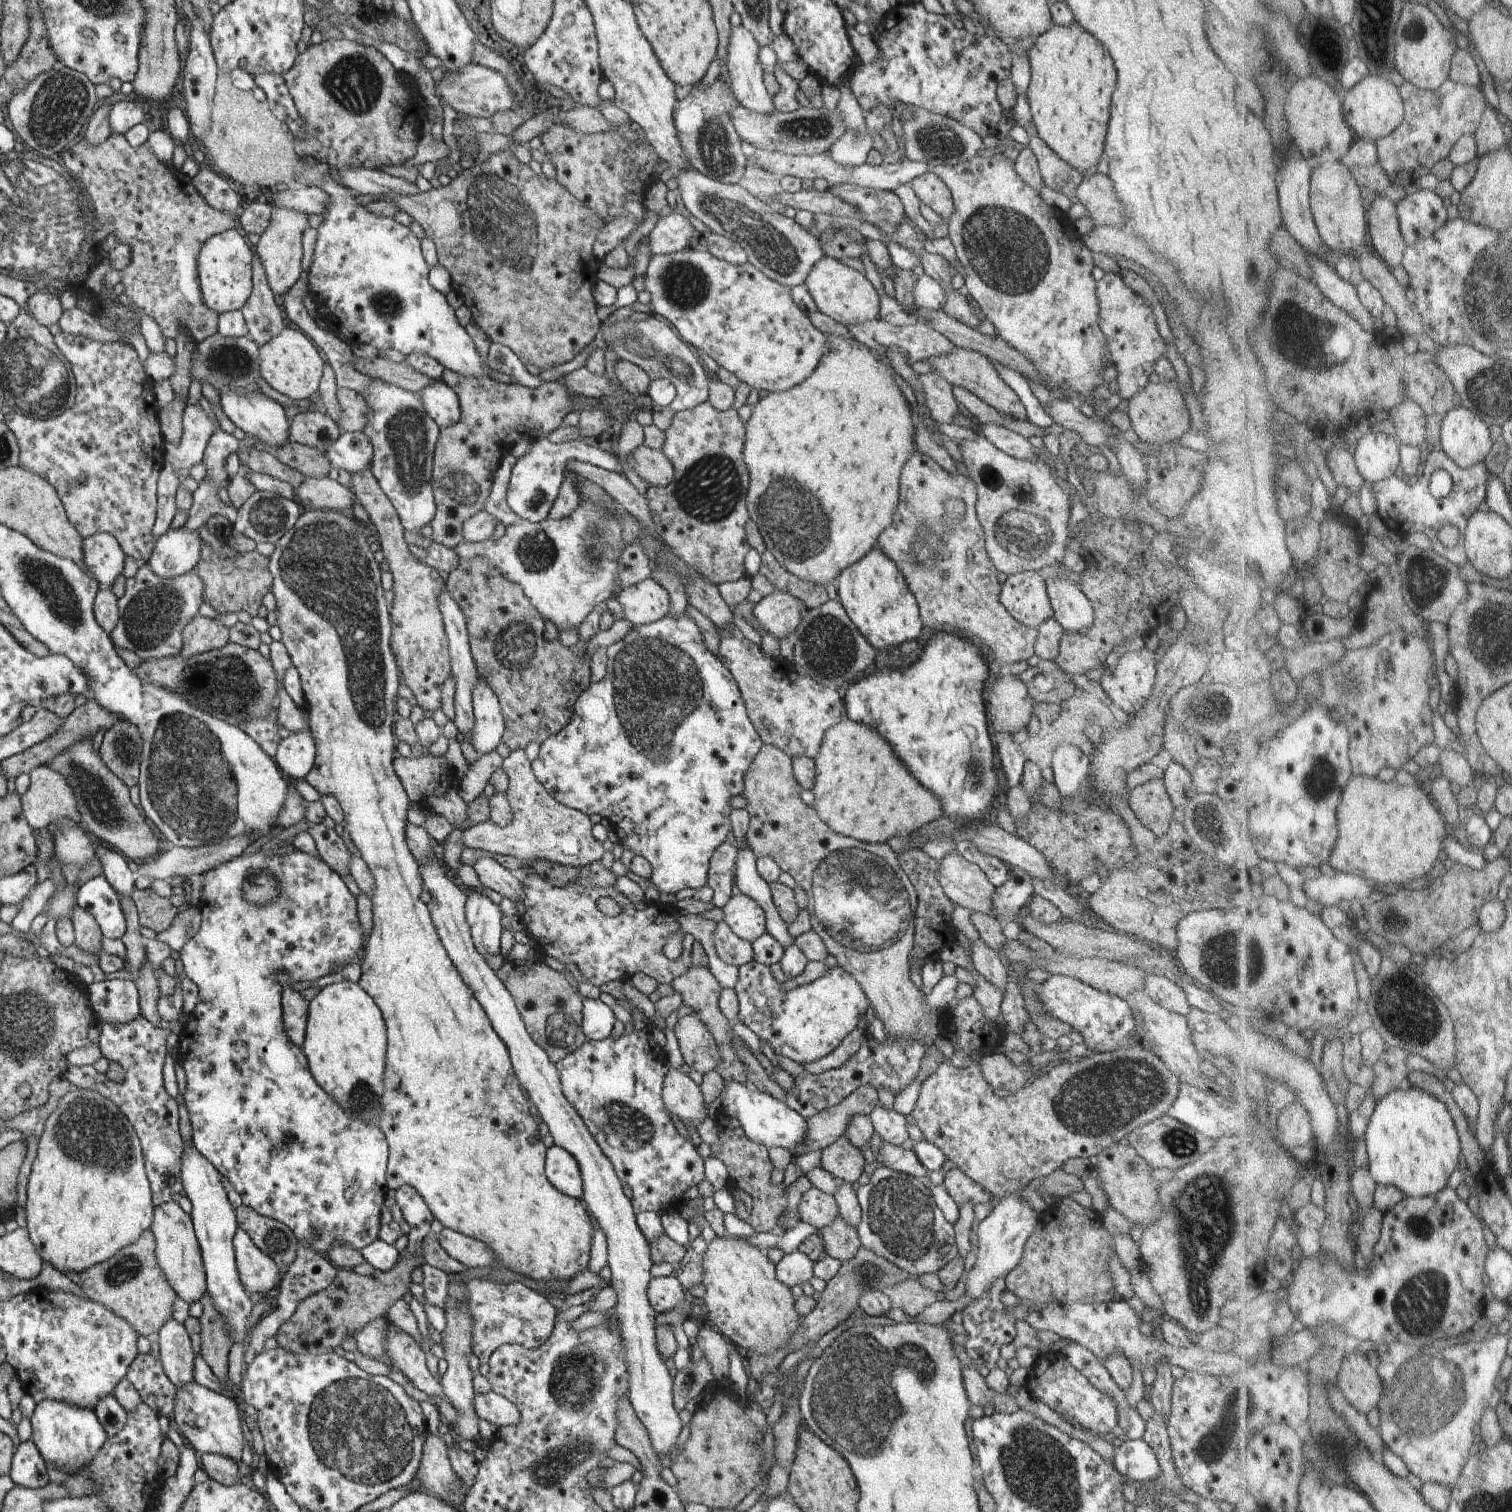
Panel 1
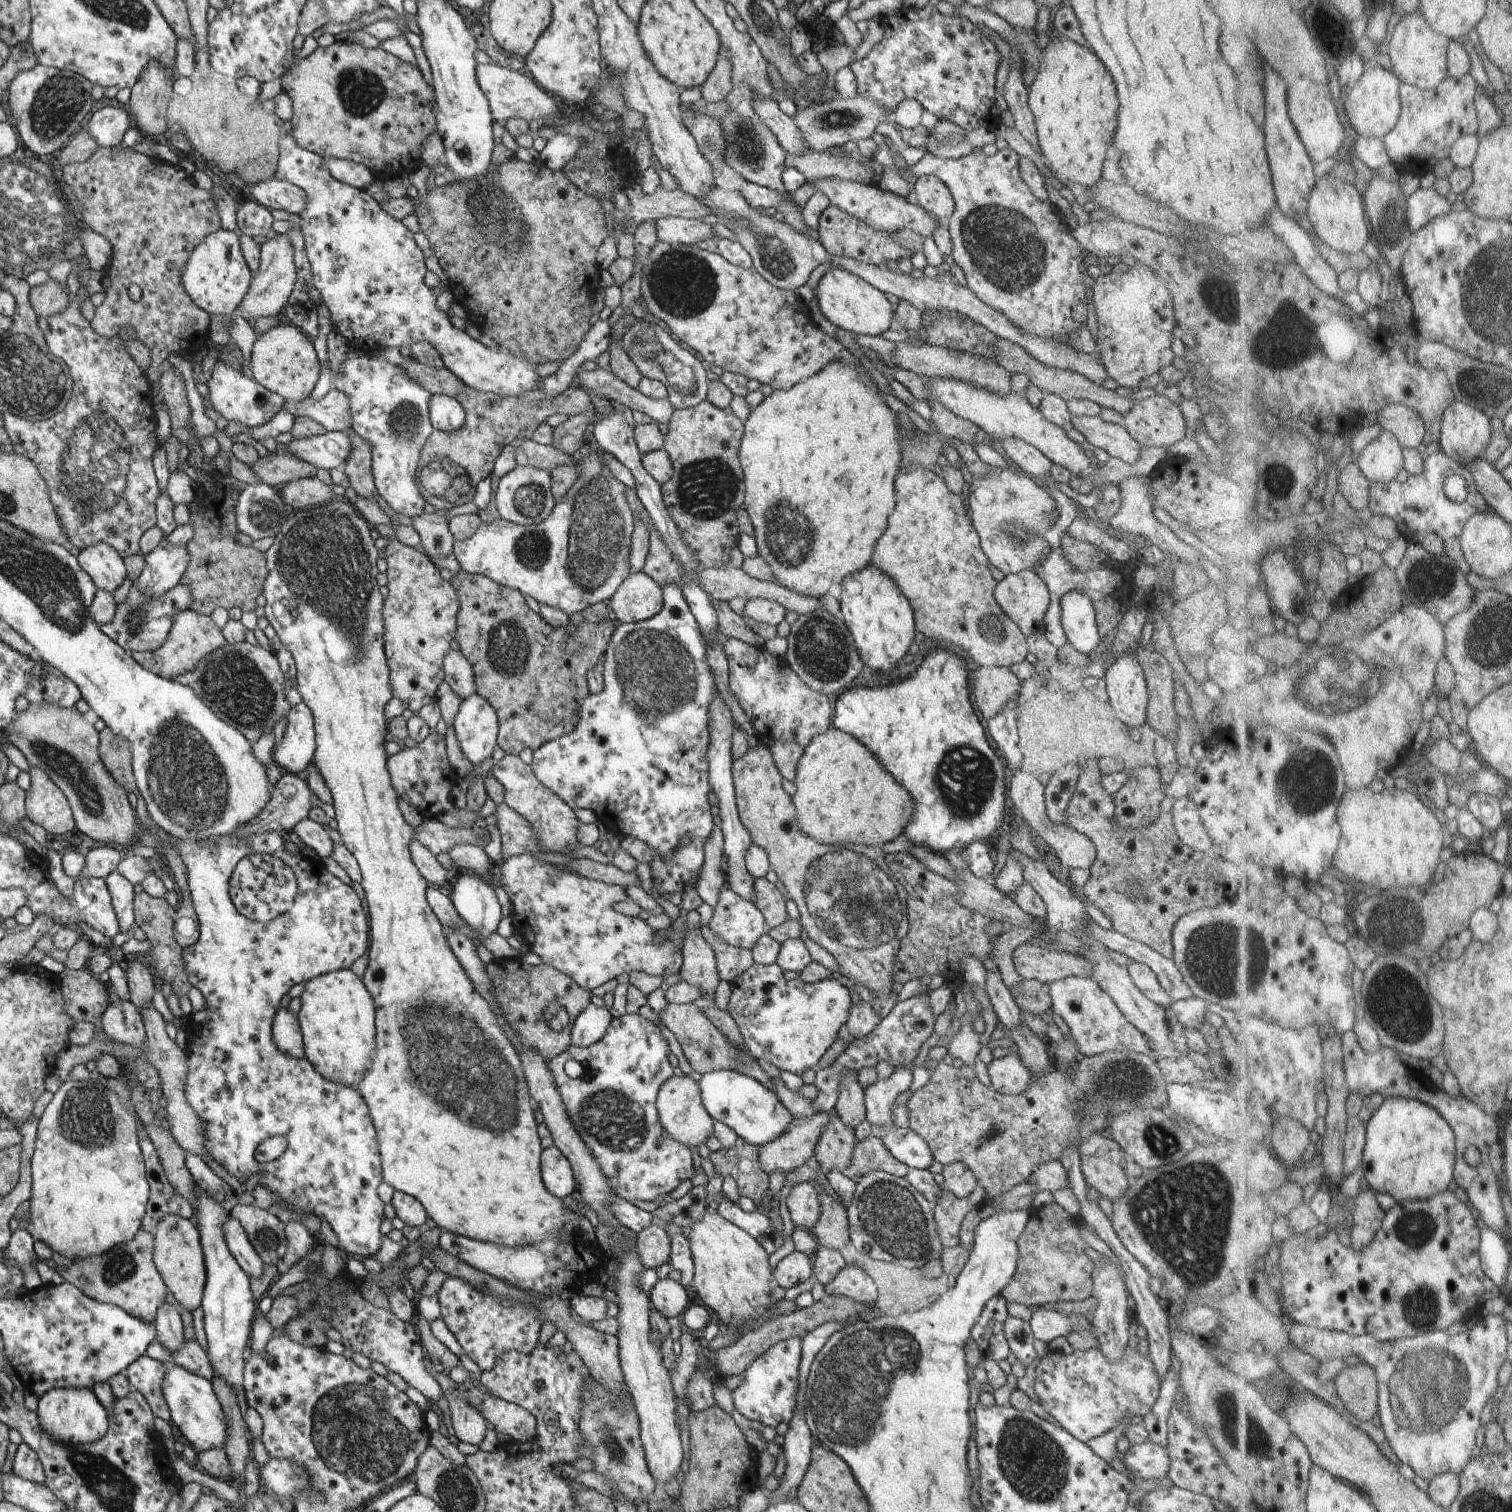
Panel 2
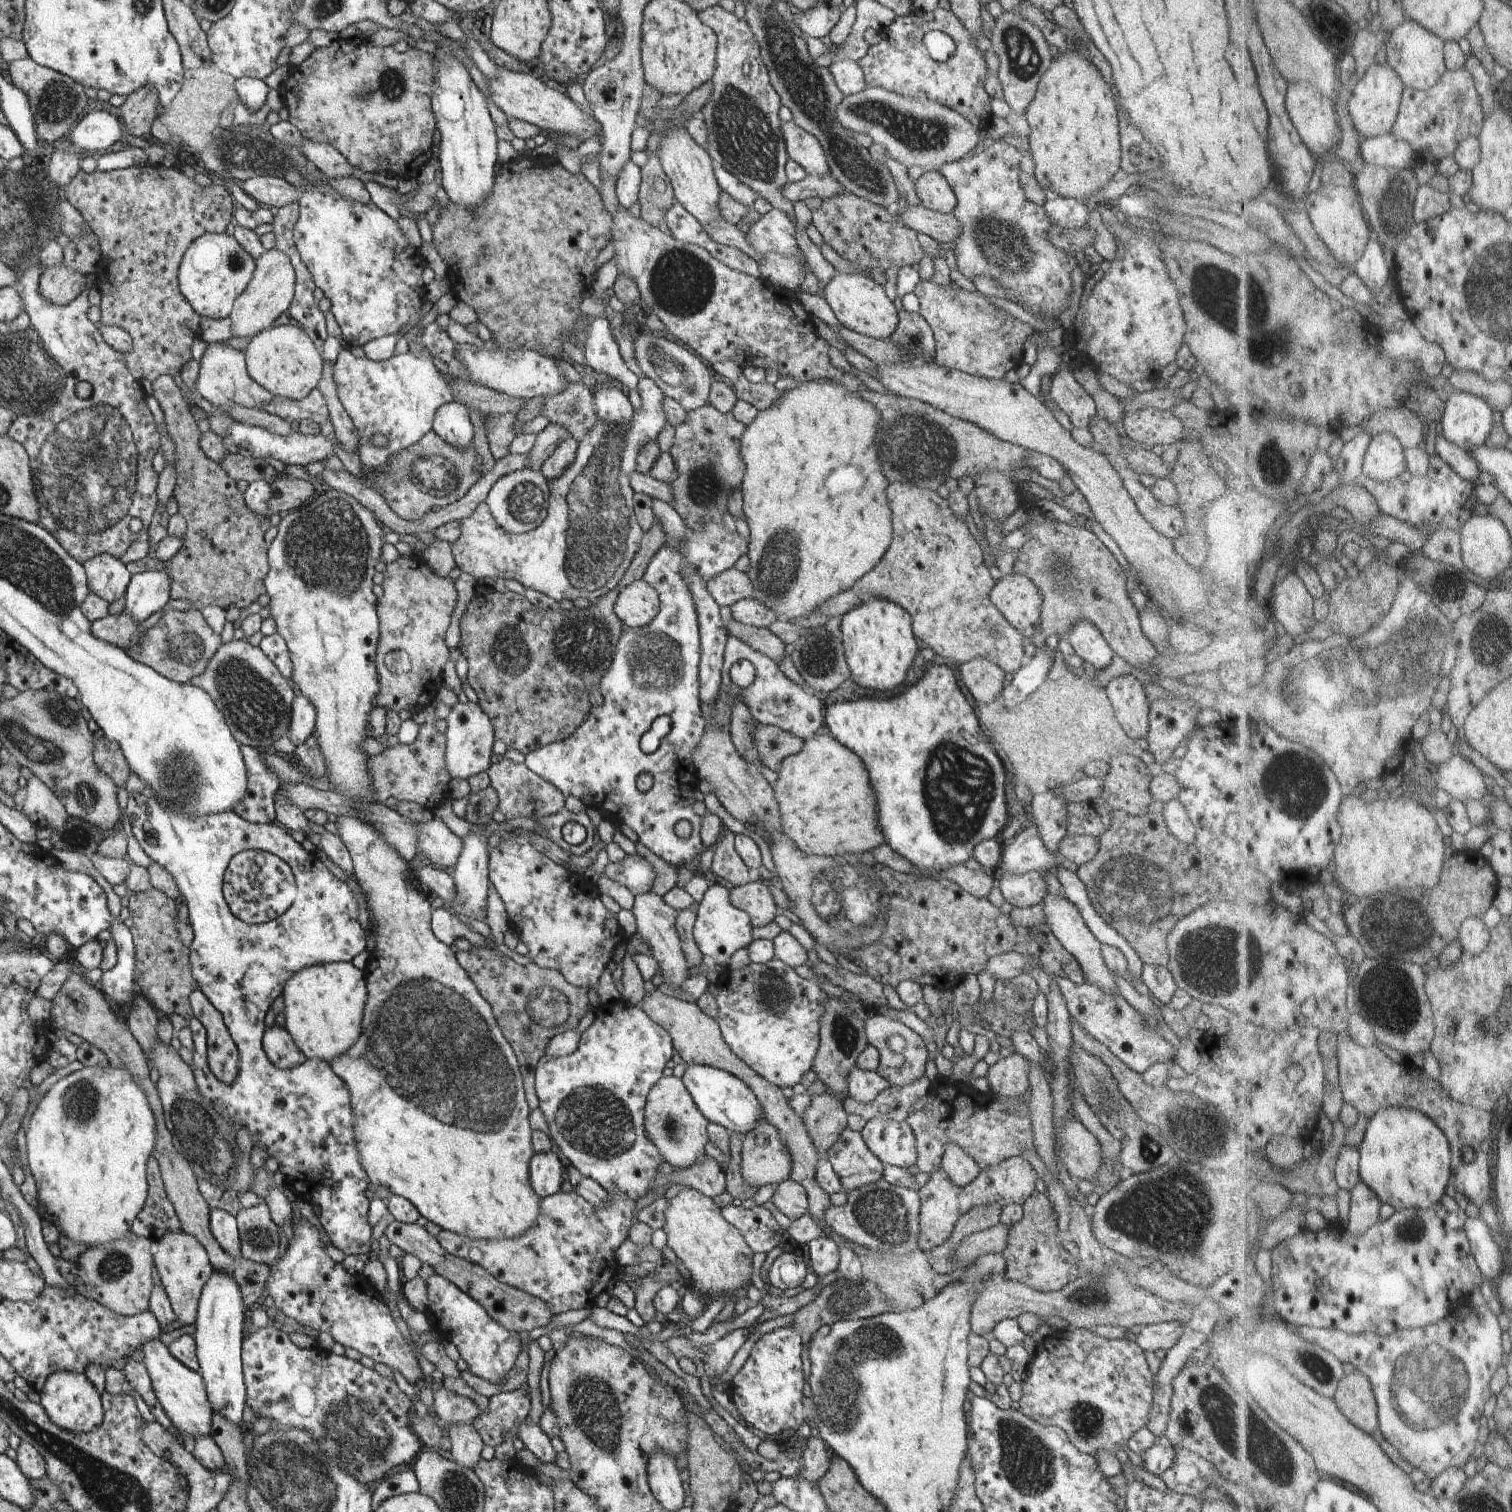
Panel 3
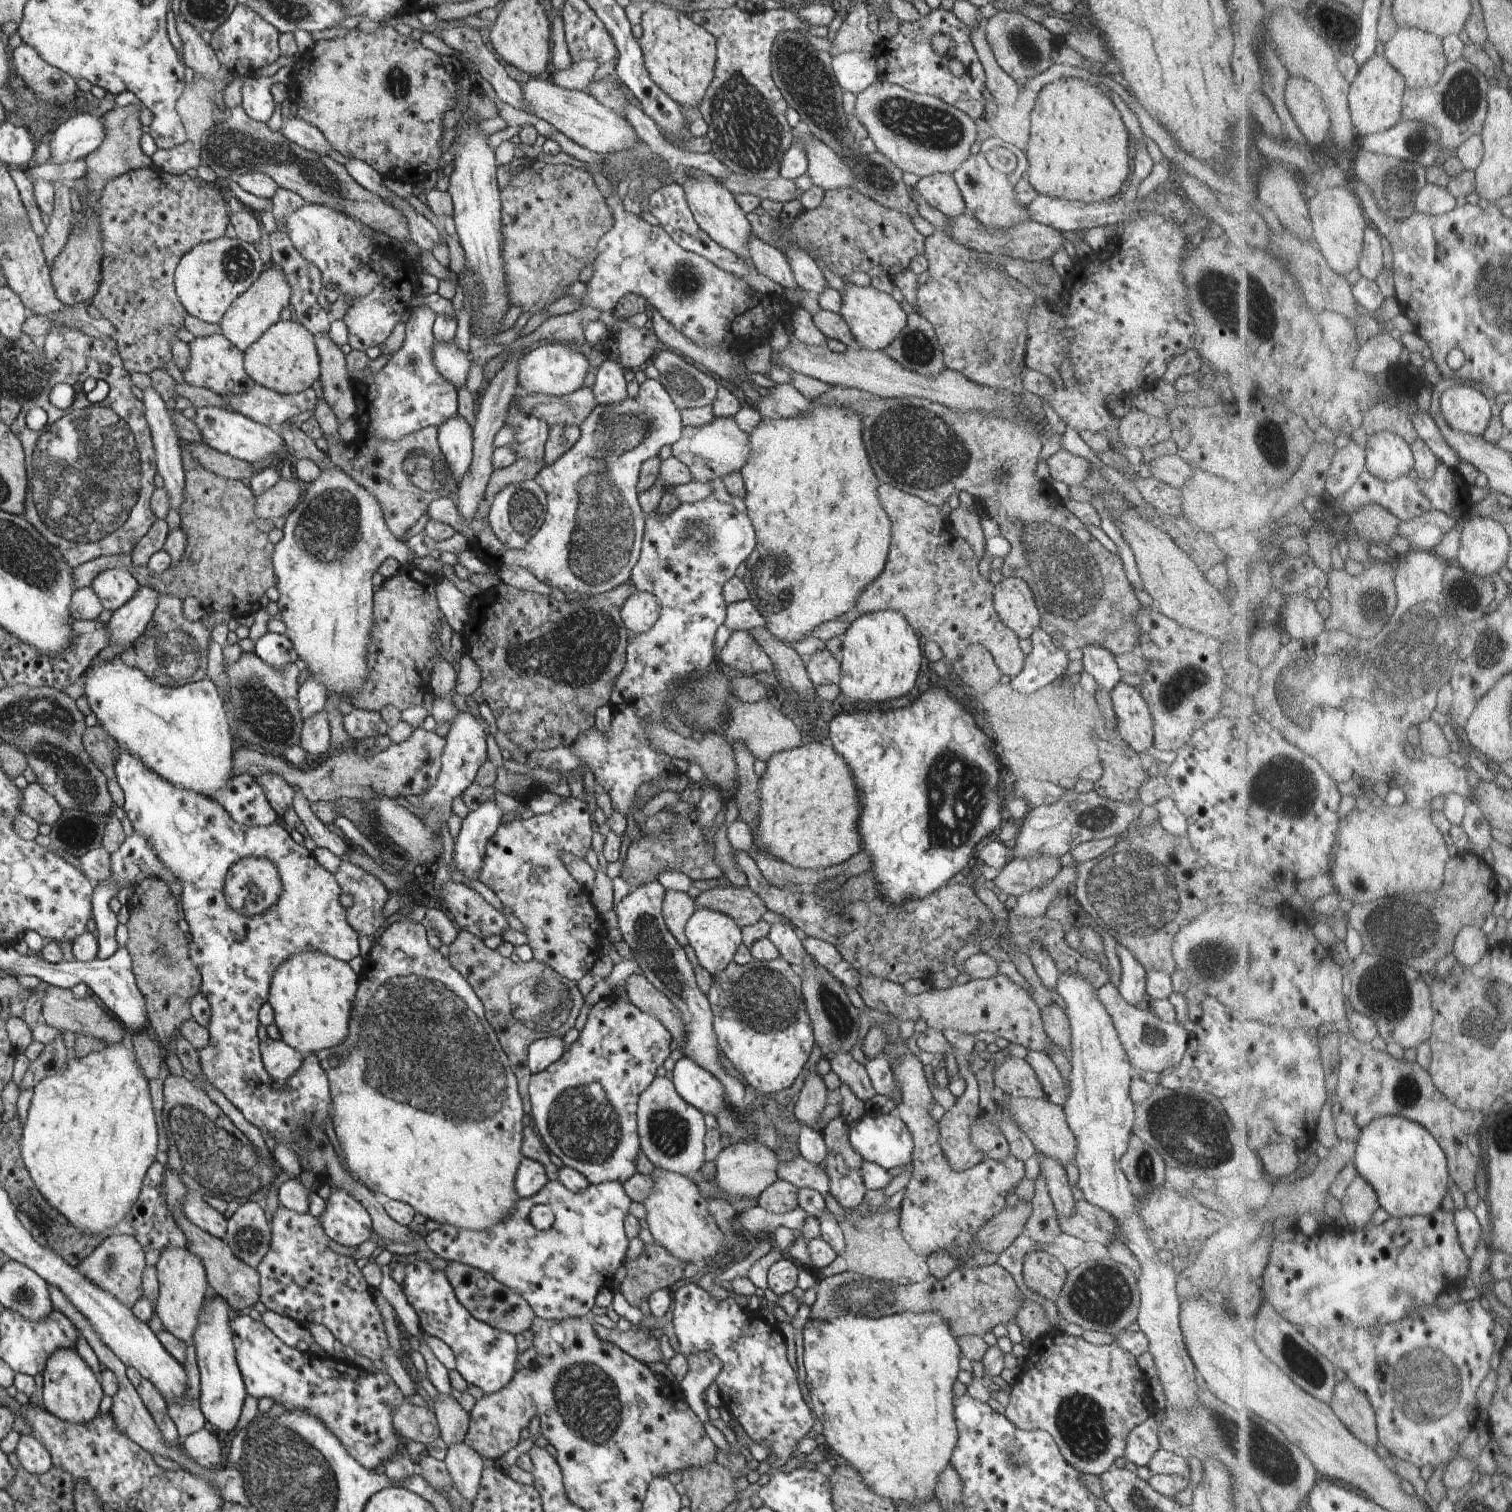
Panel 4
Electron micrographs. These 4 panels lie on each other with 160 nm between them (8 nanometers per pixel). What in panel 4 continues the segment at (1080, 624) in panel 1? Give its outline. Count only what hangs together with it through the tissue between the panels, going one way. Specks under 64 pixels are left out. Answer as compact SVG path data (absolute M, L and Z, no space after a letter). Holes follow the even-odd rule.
M1086 646L1082 652L1084 671L1092 676L1098 688L1111 693L1123 674L1115 662L1115 657L1102 646Z

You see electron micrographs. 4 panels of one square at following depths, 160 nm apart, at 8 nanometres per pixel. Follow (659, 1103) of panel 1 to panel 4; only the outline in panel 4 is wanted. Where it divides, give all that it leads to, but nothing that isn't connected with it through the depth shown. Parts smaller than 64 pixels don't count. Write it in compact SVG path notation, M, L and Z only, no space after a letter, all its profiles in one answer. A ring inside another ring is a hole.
M611 995L594 1004L578 1040L549 1068L530 1076L529 1114L550 1152L565 1166L580 1172L589 1184L615 1181L623 1185L630 1180L637 1173L636 1156L641 1149L637 1131L638 1098L657 1078L658 1067L670 1057L673 1047L673 1037L666 1026L656 1016L638 1010L630 1000Z

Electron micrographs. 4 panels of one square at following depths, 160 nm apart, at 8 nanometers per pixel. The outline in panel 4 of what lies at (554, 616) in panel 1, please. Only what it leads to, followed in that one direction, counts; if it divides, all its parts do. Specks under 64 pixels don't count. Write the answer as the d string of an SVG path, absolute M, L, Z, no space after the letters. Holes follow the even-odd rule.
M646 380L640 385L636 398L627 397L622 402L597 404L581 425L581 436L576 444L562 454L556 462L546 465L534 478L534 482L544 490L547 507L544 523L532 536L524 550L508 550L493 534L484 518L489 516L489 506L480 502L476 516L466 522L458 514L457 506L448 496L434 500L428 508L431 520L448 524L454 533L462 533L468 538L469 549L482 560L499 570L506 568L508 574L513 569L527 568L537 580L561 590L563 593L578 592L581 596L595 596L624 584L630 579L632 570L641 556L641 545L645 532L645 517L638 502L637 483L642 464L658 456L665 445L674 445L682 435L682 412L672 401L666 388L658 380Z

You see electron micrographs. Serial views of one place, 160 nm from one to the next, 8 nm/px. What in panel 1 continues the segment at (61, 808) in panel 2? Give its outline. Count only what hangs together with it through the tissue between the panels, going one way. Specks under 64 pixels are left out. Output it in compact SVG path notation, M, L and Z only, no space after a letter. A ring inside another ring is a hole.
M48 765L30 772L29 789L21 796L23 813L33 829L43 829L62 819L81 822L74 791L59 772Z

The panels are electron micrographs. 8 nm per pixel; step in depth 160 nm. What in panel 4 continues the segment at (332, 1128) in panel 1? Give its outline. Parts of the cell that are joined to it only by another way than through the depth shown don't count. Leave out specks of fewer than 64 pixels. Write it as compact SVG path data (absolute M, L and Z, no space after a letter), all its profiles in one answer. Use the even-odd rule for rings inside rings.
M122 748L122 754L118 756L118 761L115 765L115 774L117 782L120 784L125 796L124 812L126 813L128 820L132 823L134 831L138 832L138 834L144 834L146 838L151 840L151 844L155 847L157 855L163 860L164 864L166 864L168 870L176 876L176 881L182 887L180 898L183 899L184 917L192 934L191 958L194 960L196 967L199 968L199 971L203 972L203 989L200 994L208 1000L211 1010L210 1024L208 1024L210 1043L208 1046L198 1051L201 1073L214 1084L214 1088L218 1088L218 1090L220 1090L220 1092L222 1092L222 1094L224 1094L224 1096L226 1096L226 1098L242 1112L242 1115L250 1122L250 1124L256 1126L260 1130L260 1133L262 1132L262 1135L266 1136L266 1134L268 1134L268 1136L272 1136L272 1138L276 1140L276 1143L282 1142L282 1144L289 1144L290 1148L298 1155L298 1152L300 1152L300 1146L298 1146L298 1138L300 1138L298 1128L304 1126L304 1122L310 1120L312 1124L320 1124L320 1127L324 1129L326 1120L334 1114L335 1104L331 1100L330 1080L327 1078L327 1072L320 1066L318 1057L315 1054L308 1054L304 1056L298 1072L292 1074L292 1076L285 1081L278 1080L278 1088L274 1088L274 1078L272 1078L270 1072L268 1072L267 1068L262 1064L263 1058L260 1058L260 1050L262 1049L260 1038L258 1038L258 1042L256 1042L258 1010L262 1008L262 1004L270 997L271 979L274 977L276 970L279 969L285 961L288 961L288 958L292 958L294 954L310 952L310 950L320 950L323 951L324 954L331 955L333 958L346 963L349 963L354 956L360 954L360 950L358 950L359 935L356 934L354 928L351 927L351 924L347 922L347 911L342 908L342 904L340 904L340 900L338 900L338 898L340 898L340 892L343 892L343 890L340 890L341 887L339 886L338 880L334 878L334 874L330 874L330 872L326 870L326 876L324 876L324 868L318 866L318 862L314 860L312 853L308 852L303 844L296 844L296 842L292 840L292 836L286 832L284 826L280 826L280 824L276 824L276 822L270 826L242 826L239 823L236 823L220 804L216 804L216 802L212 802L210 799L202 797L200 794L196 794L196 792L192 792L192 790L182 790L182 788L175 786L174 783L168 782L168 780L162 778L160 774L156 774L154 770L151 770L142 759L136 758L135 755L130 754L130 752L124 748ZM250 856L254 856L254 858L268 858L268 860L278 868L282 892L280 892L276 904L274 904L271 909L264 910L262 914L246 916L246 914L240 914L238 910L234 910L234 908L228 904L226 894L224 894L224 886L226 884L226 874L228 874L228 870L230 870L238 860L250 858ZM331 1188L331 1191L325 1200L326 1210L319 1218L323 1222L324 1231L337 1247L344 1251L353 1251L370 1239L370 1214L346 1190Z

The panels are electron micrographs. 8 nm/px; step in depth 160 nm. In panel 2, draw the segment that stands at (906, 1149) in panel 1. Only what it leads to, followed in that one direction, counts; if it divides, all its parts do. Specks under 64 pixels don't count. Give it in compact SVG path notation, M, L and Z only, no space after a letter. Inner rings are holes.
M872 1134L862 1141L856 1140L848 1175L857 1180L872 1172L880 1171L903 1178L908 1174L908 1170L911 1169L902 1162L898 1162L888 1152L884 1142Z

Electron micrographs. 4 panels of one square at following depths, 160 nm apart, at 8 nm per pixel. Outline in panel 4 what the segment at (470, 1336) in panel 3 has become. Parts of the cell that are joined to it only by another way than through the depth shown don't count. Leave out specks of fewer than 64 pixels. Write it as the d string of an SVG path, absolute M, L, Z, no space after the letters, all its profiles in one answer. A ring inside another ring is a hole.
M412 1255L402 1256L404 1264L404 1280L402 1280L403 1294L419 1319L419 1325L423 1333L428 1333L440 1338L454 1354L456 1360L456 1370L468 1384L479 1387L485 1393L494 1393L507 1386L514 1377L514 1366L517 1363L517 1344L512 1334L497 1330L486 1322L477 1320L464 1308L456 1299L454 1290L442 1270L433 1270L428 1262L421 1260L420 1257Z

